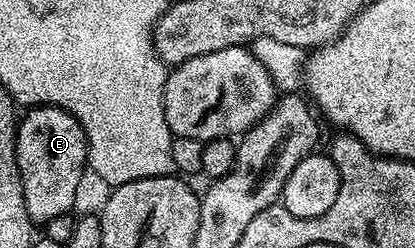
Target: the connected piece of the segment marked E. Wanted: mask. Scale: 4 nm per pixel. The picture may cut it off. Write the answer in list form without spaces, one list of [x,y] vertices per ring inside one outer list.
[[[33,107],[23,112],[16,128],[16,164],[20,170],[20,179],[24,183],[26,213],[33,224],[47,225],[54,217],[69,214],[76,203],[76,194],[80,191],[80,182],[88,167],[88,142],[82,125],[70,113],[60,107]]]

